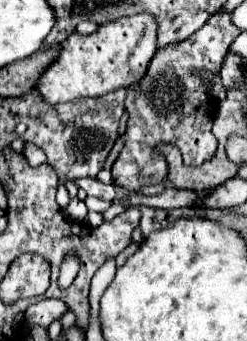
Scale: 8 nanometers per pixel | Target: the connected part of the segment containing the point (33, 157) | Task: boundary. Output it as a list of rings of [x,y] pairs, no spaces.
[[[34,143],[24,145],[24,157],[28,159],[28,163],[32,167],[38,167],[38,165],[42,165],[46,161],[46,153],[42,153],[42,149],[38,145],[34,145]]]

